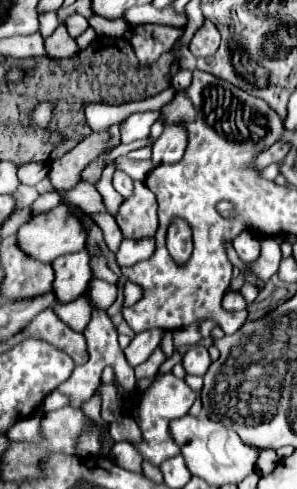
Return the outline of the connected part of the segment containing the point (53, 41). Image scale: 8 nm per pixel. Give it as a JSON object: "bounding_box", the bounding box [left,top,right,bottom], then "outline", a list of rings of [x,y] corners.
{"bounding_box":[44,22,78,58],"outline":[[[60,22],[54,34],[44,40],[44,48],[46,48],[46,54],[52,58],[72,58],[74,54],[78,54],[76,40],[68,36],[64,22]]]}

